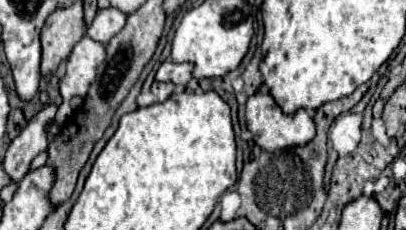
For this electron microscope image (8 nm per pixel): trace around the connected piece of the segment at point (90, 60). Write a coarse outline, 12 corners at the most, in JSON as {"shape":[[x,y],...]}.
{"shape":[[83,36],[61,78],[54,120],[72,115],[70,100],[85,96],[105,60],[105,46]]}

